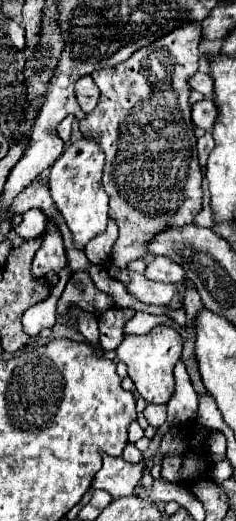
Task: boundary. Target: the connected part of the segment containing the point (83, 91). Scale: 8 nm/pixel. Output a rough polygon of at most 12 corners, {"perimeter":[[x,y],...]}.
{"perimeter":[[90,75],[76,81],[78,105],[90,113],[98,103],[98,87]]}

